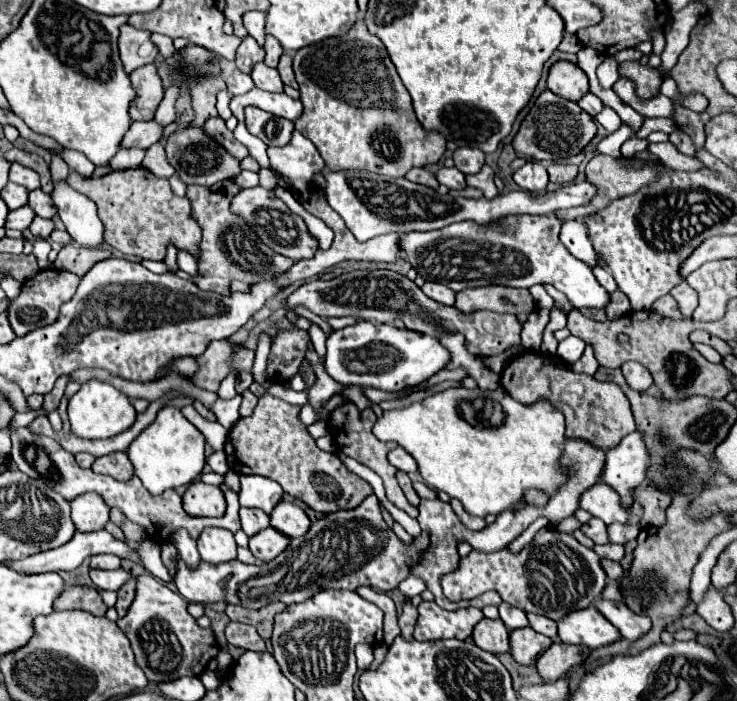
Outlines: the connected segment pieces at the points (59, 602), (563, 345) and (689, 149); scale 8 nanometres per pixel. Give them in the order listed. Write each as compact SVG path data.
M70 586L64 588L62 594L54 600L54 610L86 610L94 616L104 616L108 608L96 588Z
M568 336L566 340L562 340L562 342L558 344L558 356L560 356L564 362L572 364L572 362L576 362L576 360L582 356L584 348L586 348L586 344L584 344L580 338Z
M676 128L672 134L670 134L670 142L678 148L678 152L682 152L682 154L686 154L686 156L696 156L696 146L694 146L694 142L688 138L688 134L686 132L682 132L680 128Z

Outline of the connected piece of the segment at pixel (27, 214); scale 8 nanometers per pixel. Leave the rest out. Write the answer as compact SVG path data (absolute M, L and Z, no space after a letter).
M22 206L22 208L18 208L18 210L12 210L10 214L8 214L8 220L6 220L6 228L12 228L12 230L26 230L30 224L32 224L32 220L34 220L34 212L28 208L28 206Z

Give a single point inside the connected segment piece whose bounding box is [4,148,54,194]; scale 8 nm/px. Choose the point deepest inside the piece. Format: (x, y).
(33, 161)

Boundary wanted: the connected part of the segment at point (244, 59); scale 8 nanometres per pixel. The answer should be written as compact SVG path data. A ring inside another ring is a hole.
M246 36L236 50L236 66L242 72L250 74L252 66L258 62L264 62L264 50L262 50L262 46L256 44L256 40L252 36Z

